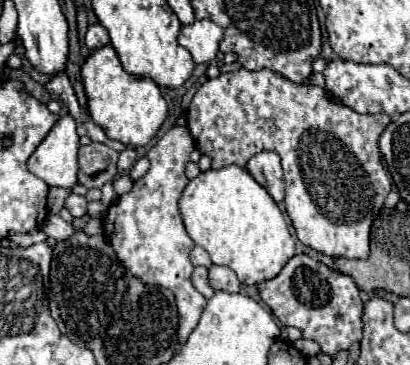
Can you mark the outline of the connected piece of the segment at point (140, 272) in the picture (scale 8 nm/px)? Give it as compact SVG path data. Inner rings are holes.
M173 127L167 131L147 153L151 163L149 171L135 181L131 193L121 195L117 203L109 207L103 219L103 225L107 223L105 237L125 267L143 283L163 285L175 295L179 309L179 343L189 337L207 305L207 299L191 285L193 265L189 261L189 251L195 243L187 235L179 215L179 195L189 183L185 177L185 165L189 163L189 153L193 149L195 145L187 127Z

